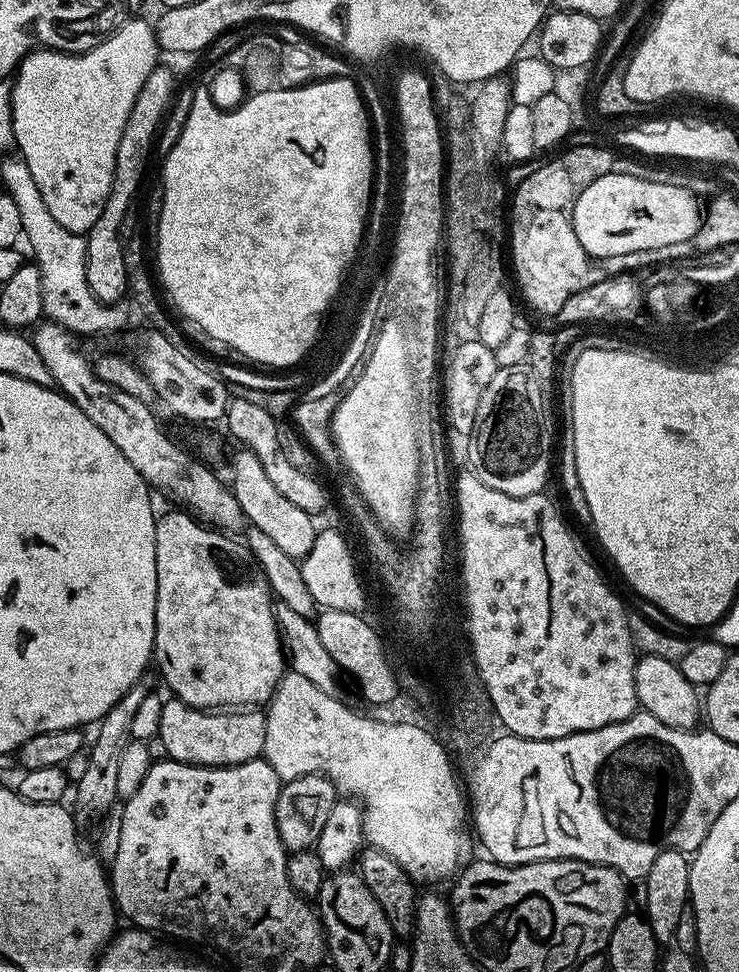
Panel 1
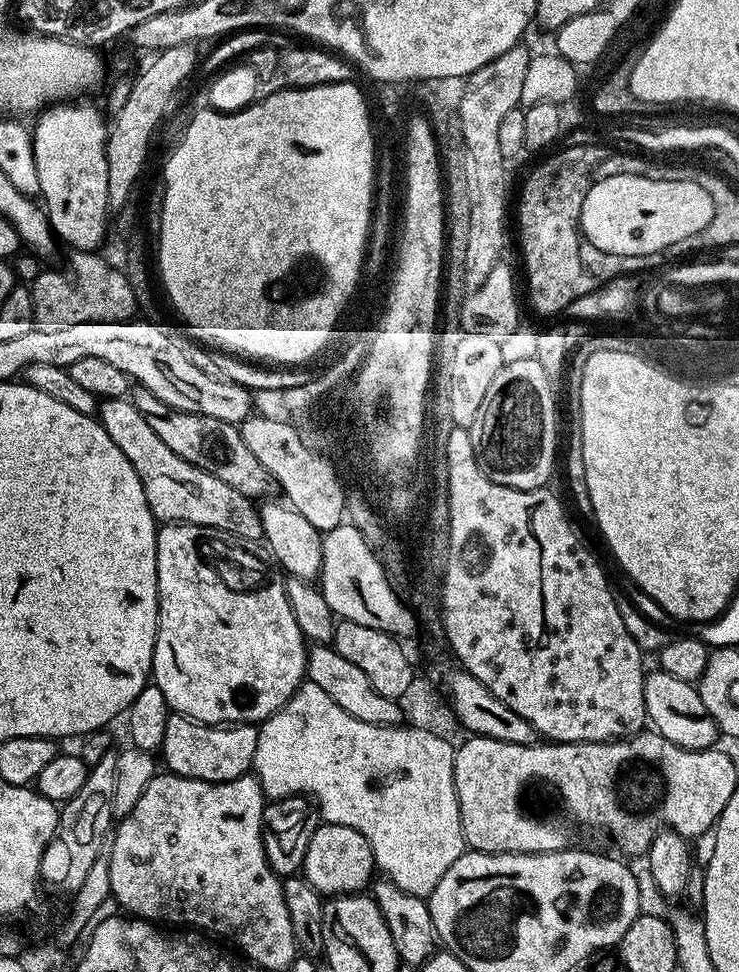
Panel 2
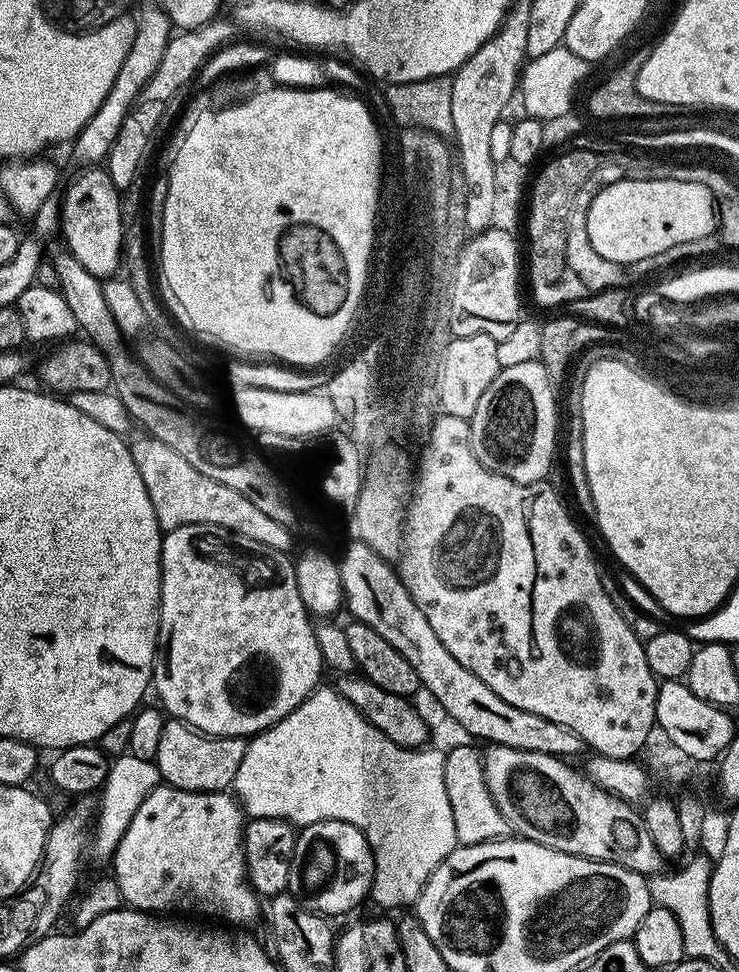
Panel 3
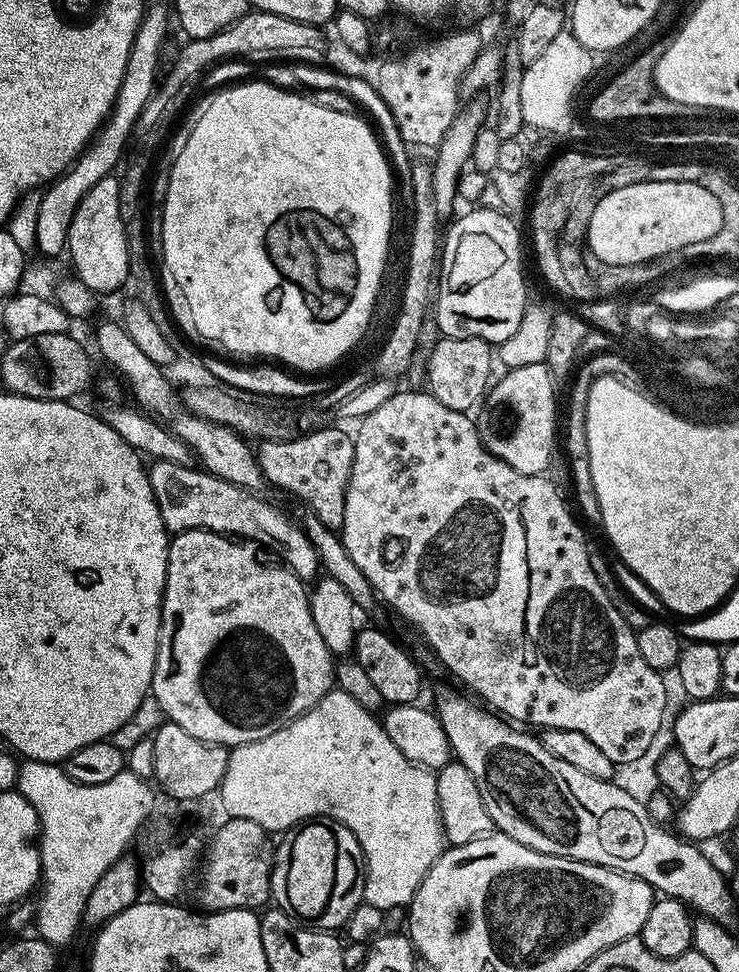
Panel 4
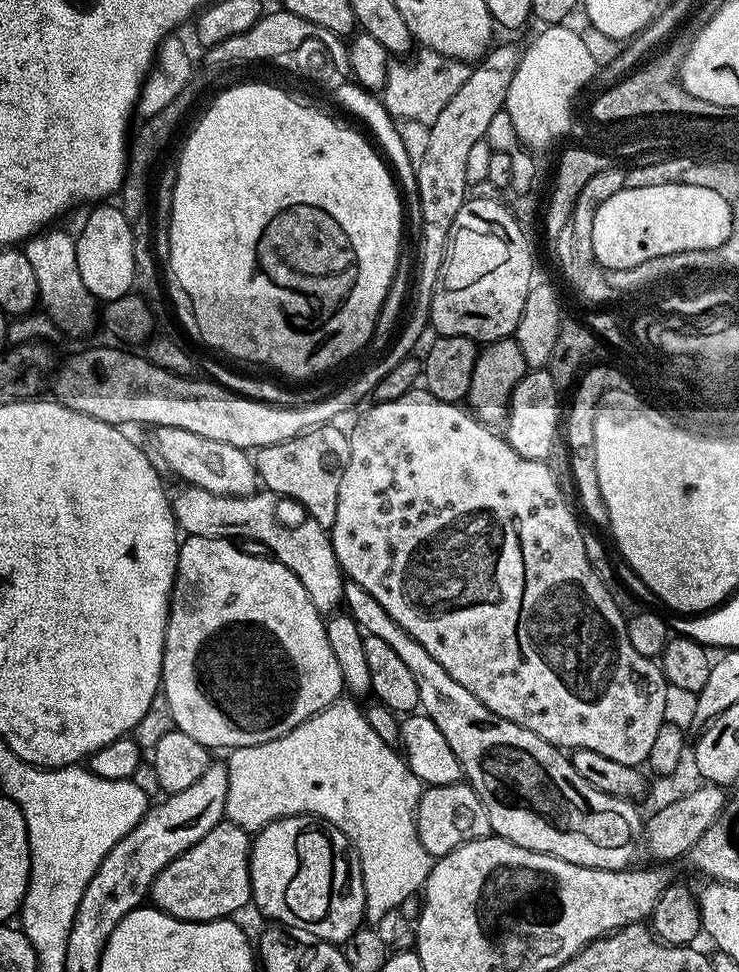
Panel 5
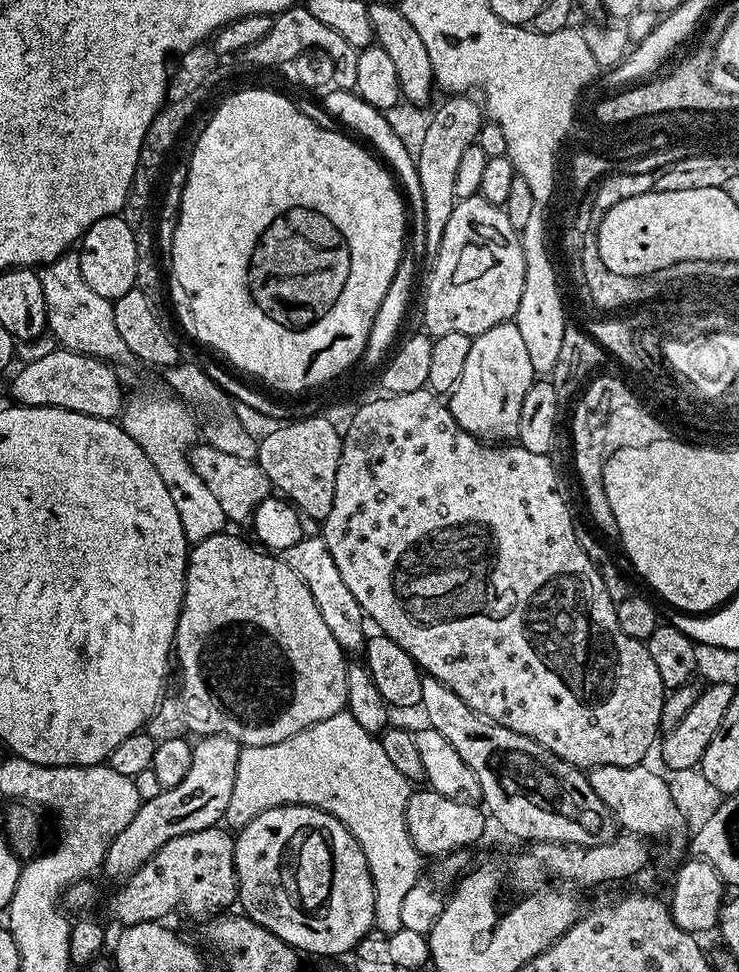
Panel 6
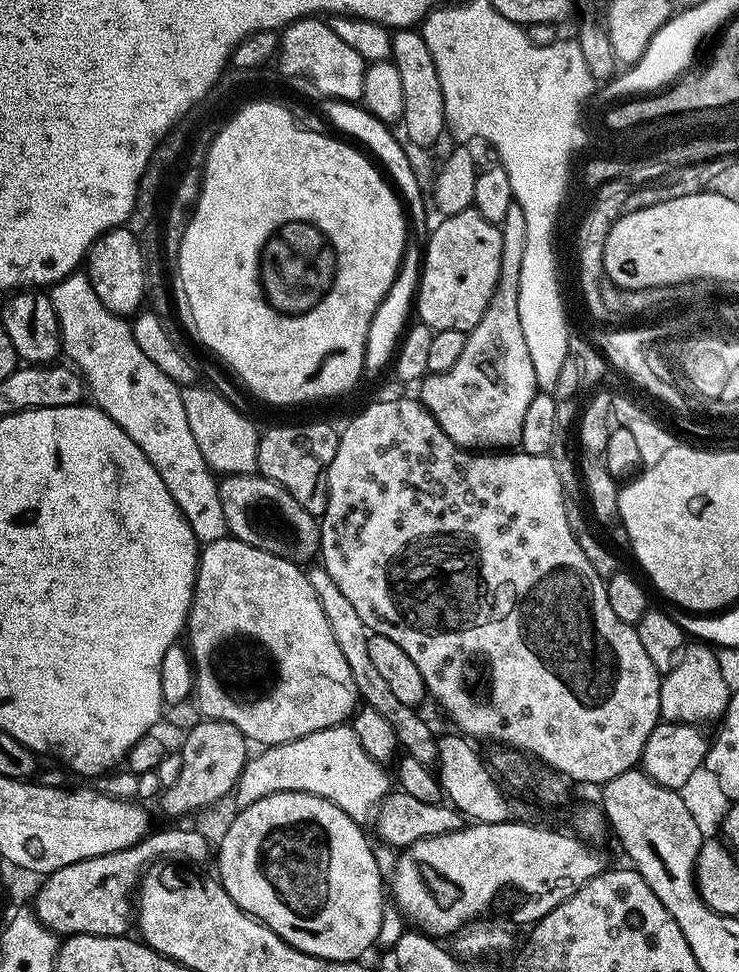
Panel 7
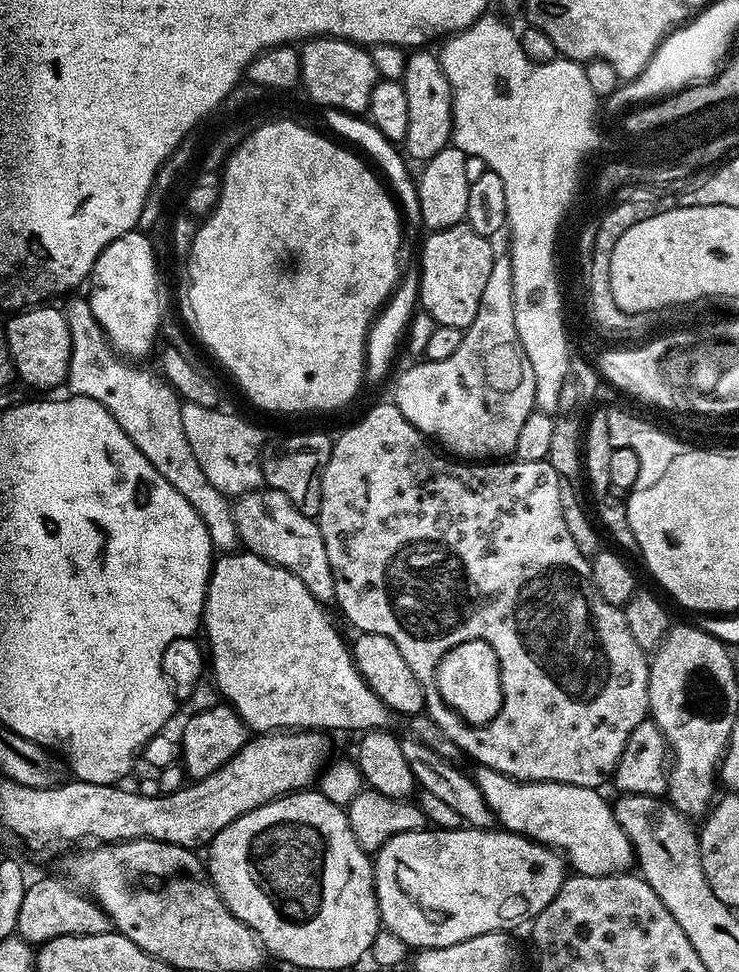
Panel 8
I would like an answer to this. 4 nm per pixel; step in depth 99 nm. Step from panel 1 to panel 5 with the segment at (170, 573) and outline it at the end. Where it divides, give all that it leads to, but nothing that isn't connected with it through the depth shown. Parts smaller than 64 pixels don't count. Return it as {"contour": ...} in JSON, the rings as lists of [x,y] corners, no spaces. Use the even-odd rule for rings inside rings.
{"contour":[[[184,536],[180,540],[176,577],[172,583],[172,601],[168,603],[168,625],[166,626],[162,674],[160,675],[162,697],[169,706],[173,725],[179,731],[190,734],[190,738],[194,738],[194,742],[202,742],[202,746],[206,746],[210,750],[216,750],[216,748],[231,750],[246,746],[258,746],[260,742],[270,742],[274,738],[282,738],[282,734],[294,730],[302,722],[306,722],[322,709],[328,708],[342,696],[339,687],[319,692],[312,685],[319,676],[335,677],[338,661],[334,659],[334,650],[330,650],[330,641],[326,639],[325,617],[316,611],[314,602],[310,602],[310,594],[306,594],[302,582],[298,582],[298,578],[294,578],[294,574],[290,570],[286,570],[286,566],[282,566],[282,562],[272,559],[271,555],[255,556],[252,552],[243,552],[239,546],[241,547],[239,543],[223,536],[218,538]]]}

